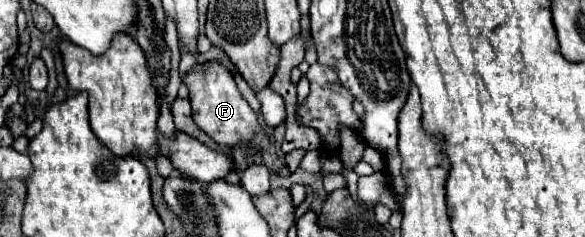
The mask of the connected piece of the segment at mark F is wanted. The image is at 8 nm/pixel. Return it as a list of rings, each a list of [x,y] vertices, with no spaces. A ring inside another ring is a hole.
[[[206,62],[202,66],[194,66],[192,70],[186,72],[184,84],[188,86],[188,92],[190,92],[188,98],[190,98],[190,104],[192,104],[192,118],[194,118],[194,122],[208,136],[212,136],[218,144],[224,144],[224,146],[232,148],[238,142],[254,140],[258,150],[268,148],[268,140],[266,138],[256,138],[262,132],[260,126],[258,126],[256,112],[248,106],[244,96],[238,92],[234,76],[232,76],[232,72],[224,64],[220,64],[220,62]]]

